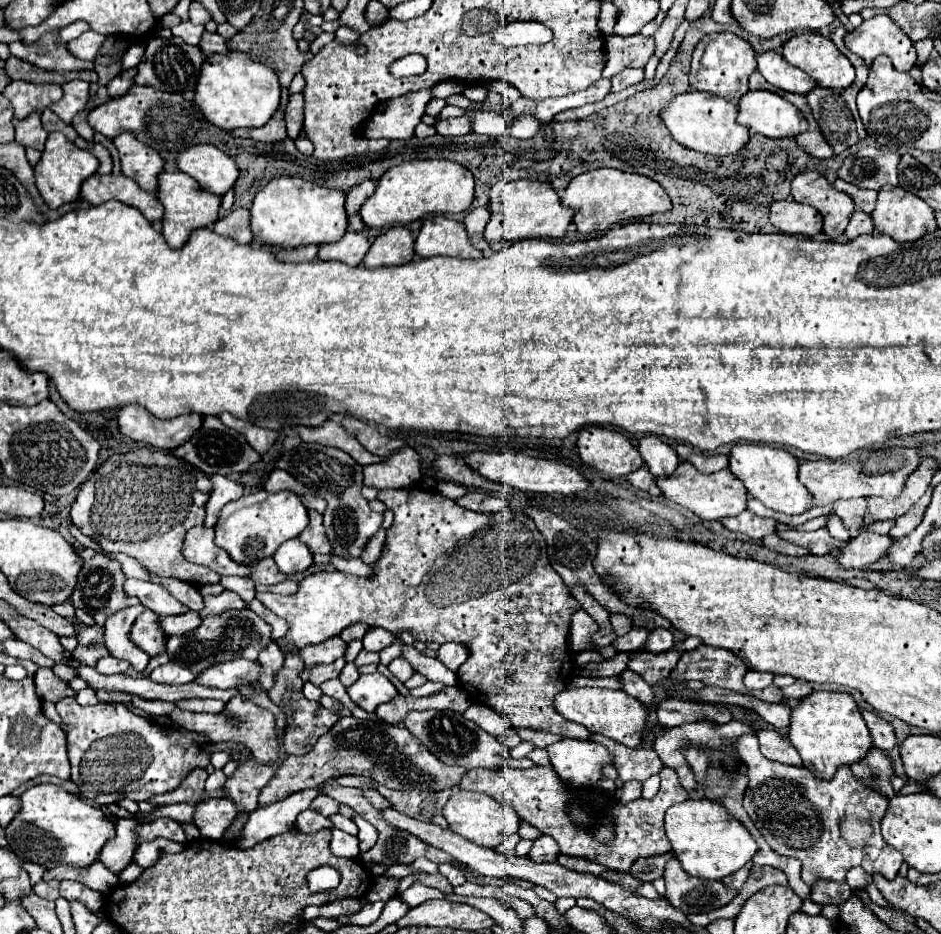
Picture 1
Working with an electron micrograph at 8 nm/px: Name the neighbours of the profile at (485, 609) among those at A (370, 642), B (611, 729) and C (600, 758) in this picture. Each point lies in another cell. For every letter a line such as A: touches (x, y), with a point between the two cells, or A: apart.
A: touches (385, 629)
B: touches (564, 716)
C: touches (575, 738)

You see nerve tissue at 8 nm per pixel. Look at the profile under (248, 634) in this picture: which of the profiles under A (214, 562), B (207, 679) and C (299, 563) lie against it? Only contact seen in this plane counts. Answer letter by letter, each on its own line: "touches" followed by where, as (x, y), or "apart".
A: apart
B: touches (226, 661)
C: apart

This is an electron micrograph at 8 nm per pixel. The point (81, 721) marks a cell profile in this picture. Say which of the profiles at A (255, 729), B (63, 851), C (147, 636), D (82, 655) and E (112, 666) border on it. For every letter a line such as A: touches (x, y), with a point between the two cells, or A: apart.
A: touches (195, 732)
B: touches (88, 800)
C: apart
D: apart
E: apart

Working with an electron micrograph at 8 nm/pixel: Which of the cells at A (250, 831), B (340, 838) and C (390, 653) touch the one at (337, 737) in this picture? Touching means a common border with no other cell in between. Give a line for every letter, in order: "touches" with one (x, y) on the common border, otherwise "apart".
A: touches (288, 795)
B: apart
C: apart

